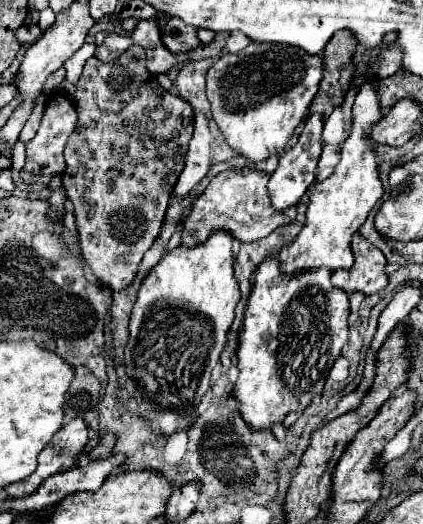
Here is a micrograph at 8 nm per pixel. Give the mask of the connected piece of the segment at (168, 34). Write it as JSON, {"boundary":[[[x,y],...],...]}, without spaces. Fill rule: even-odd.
{"boundary":[[[177,17],[169,18],[167,24],[161,28],[161,42],[173,54],[201,46],[201,40],[197,38],[197,30],[191,28],[189,24],[183,24],[183,20]]]}

